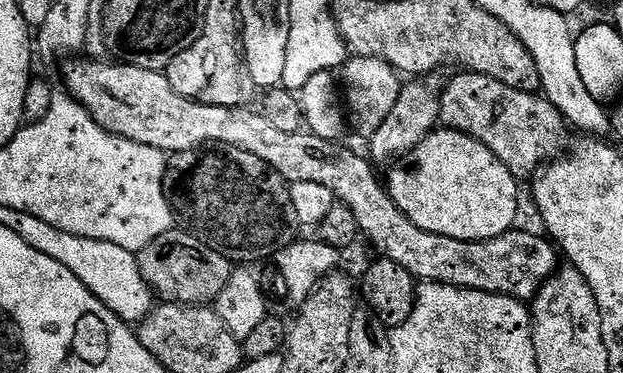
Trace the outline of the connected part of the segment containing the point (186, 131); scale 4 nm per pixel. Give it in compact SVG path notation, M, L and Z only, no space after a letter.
M72 59L75 60L63 71L66 90L105 130L164 153L193 151L208 145L236 147L272 167L284 179L284 184L313 181L316 185L325 185L338 202L353 209L362 238L368 239L382 258L401 265L401 269L408 271L416 281L531 301L560 270L560 252L554 242L542 234L512 229L501 237L485 241L457 241L453 237L441 237L441 233L417 229L391 200L380 178L378 181L375 177L372 160L362 159L357 152L342 147L342 142L312 135L307 129L284 133L270 123L262 110L250 111L247 105L218 107L186 99L169 85L166 74L161 71L130 67L122 61Z

